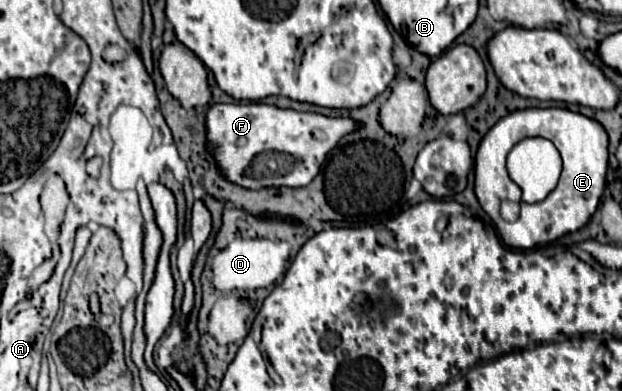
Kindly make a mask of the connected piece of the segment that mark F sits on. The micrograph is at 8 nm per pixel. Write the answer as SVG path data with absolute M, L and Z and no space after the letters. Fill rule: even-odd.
M230 103L230 105L212 105L206 113L206 127L208 127L208 149L216 157L222 175L240 187L262 189L262 187L304 187L308 185L320 171L322 163L336 149L338 141L352 131L358 131L362 123L350 117L328 117L322 113L310 111L296 111L296 109L282 109L276 105L266 103Z

